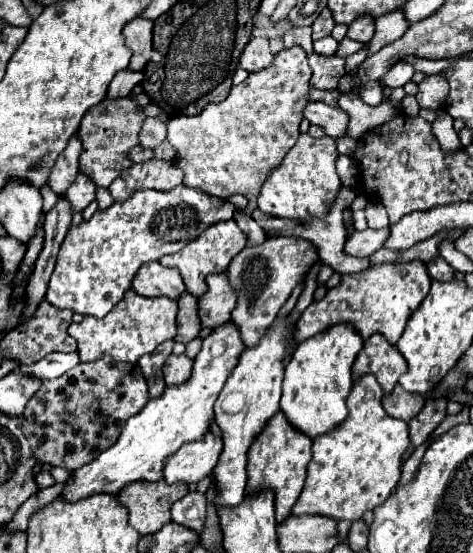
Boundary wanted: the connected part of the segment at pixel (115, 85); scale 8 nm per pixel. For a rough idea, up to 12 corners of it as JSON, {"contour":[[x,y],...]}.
{"contour":[[129,68],[119,72],[109,84],[107,98],[129,96],[141,82],[141,72]]}

